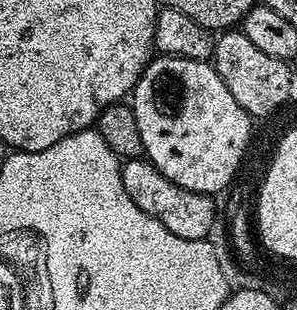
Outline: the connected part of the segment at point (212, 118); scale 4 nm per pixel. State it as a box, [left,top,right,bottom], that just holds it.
[130,56,254,195]

